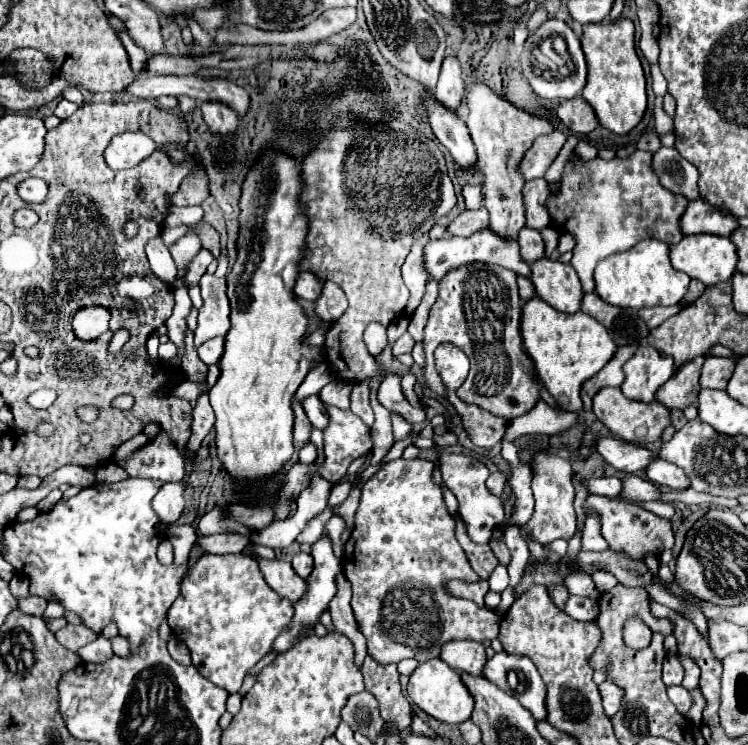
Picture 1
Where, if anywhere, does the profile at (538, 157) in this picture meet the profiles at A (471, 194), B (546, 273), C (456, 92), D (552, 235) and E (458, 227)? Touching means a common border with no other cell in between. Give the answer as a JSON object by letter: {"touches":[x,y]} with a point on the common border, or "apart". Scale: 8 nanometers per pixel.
{"A":"apart","B":"apart","C":"apart","D":"apart","E":"apart"}

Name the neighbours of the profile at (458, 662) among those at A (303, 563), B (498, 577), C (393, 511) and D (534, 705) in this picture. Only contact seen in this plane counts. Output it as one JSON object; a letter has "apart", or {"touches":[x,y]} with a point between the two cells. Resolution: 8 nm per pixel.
{"A":"apart","B":"apart","C":{"touches":[457,639]},"D":{"touches":[483,667]}}

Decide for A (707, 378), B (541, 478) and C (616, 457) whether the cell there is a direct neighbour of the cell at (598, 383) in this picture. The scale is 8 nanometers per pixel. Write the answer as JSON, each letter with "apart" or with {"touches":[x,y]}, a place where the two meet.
{"A":"apart","B":"apart","C":"apart"}

